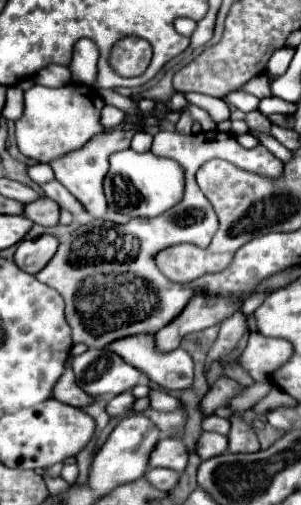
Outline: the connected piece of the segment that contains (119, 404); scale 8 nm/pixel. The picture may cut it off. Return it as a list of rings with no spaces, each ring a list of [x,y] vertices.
[[[129,391],[119,393],[119,395],[115,395],[113,399],[109,399],[109,403],[107,403],[107,413],[109,413],[111,417],[125,415],[125,413],[129,413],[129,411],[133,409],[133,403],[135,403],[135,397],[133,397]]]

